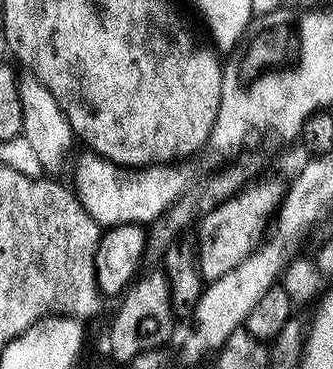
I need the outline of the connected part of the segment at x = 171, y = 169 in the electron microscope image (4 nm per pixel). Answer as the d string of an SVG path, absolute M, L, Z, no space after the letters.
M84 151L76 165L74 192L82 207L101 227L147 226L163 216L193 184L194 177L184 165L187 164L161 163L147 167L129 167L115 165L99 153Z

